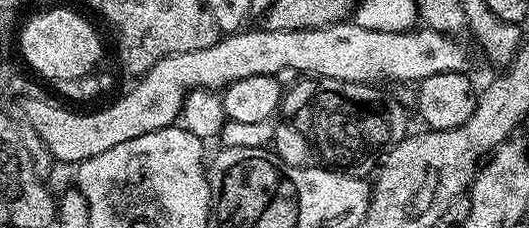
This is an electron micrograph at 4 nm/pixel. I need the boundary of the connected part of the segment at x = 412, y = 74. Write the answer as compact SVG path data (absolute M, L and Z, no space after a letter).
M343 21L341 23L331 23L329 27L313 27L312 29L292 29L291 31L268 31L265 29L259 29L259 31L249 31L249 29L243 29L237 33L226 33L223 34L216 41L216 45L208 45L208 49L192 49L188 53L176 53L175 55L169 55L164 57L156 65L152 65L152 69L146 72L145 76L137 80L138 83L134 88L131 89L127 95L119 97L115 103L110 103L107 107L102 107L99 111L90 111L85 115L82 109L72 109L76 111L69 111L69 106L63 105L61 102L55 103L53 98L47 99L46 101L36 101L27 99L22 103L22 111L26 114L26 120L24 120L25 126L36 129L36 133L44 141L44 145L48 145L51 155L54 156L55 160L59 164L71 163L71 165L77 165L82 163L88 157L96 157L96 153L104 153L104 149L112 149L112 145L120 145L120 141L132 141L132 137L144 137L144 133L156 133L160 129L165 127L175 126L176 120L181 116L182 113L182 102L186 100L186 93L195 89L205 89L212 92L217 92L219 89L225 89L232 86L236 81L244 81L244 77L264 77L265 75L273 75L275 77L281 76L281 71L302 71L303 76L306 77L317 77L319 79L335 79L336 81L344 81L345 83L369 83L373 84L374 79L395 79L398 83L411 83L411 85L417 85L422 82L423 79L432 77L436 73L448 73L449 71L460 71L465 72L466 68L466 51L458 44L457 38L449 35L442 35L438 31L432 31L429 29L411 29L408 31L393 31L392 33L380 33L379 31L373 31L372 29L364 29L360 25L356 25L353 21Z

